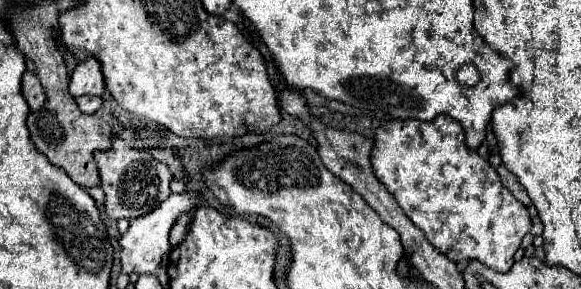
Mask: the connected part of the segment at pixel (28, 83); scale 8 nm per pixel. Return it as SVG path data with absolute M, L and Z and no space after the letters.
M25 72L23 74L23 96L29 104L31 110L39 110L43 104L45 104L45 92L43 92L43 86L39 82L39 78L33 74L33 72Z

